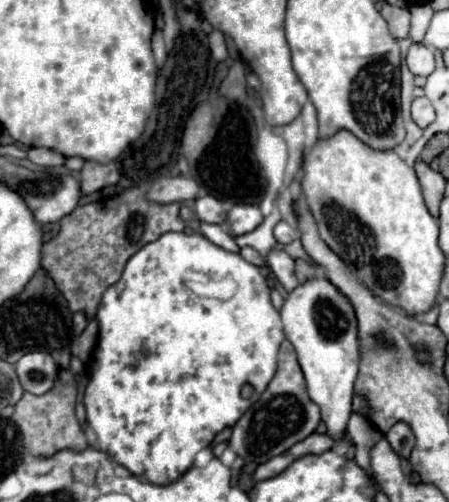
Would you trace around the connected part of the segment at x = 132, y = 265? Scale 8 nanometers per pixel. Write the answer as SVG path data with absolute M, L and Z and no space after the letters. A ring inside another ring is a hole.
M165 233L141 247L127 261L121 279L103 293L97 321L99 341L89 363L91 375L83 395L87 423L95 433L97 447L105 455L133 475L157 485L167 485L181 477L181 473L193 465L195 455L205 449L219 431L233 427L241 413L261 397L265 385L273 379L277 349L285 339L279 311L271 305L269 287L259 269L241 255L215 247L199 233ZM187 265L189 271L193 271L193 267L223 269L237 285L235 293L225 301L195 295L183 283ZM243 385L253 387L251 397L241 395Z

